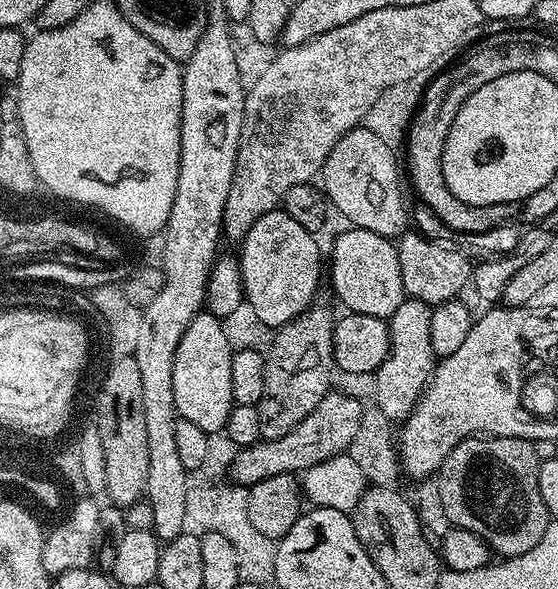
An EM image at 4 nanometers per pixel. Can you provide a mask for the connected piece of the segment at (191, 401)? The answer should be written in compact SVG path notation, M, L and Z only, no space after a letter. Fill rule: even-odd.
M200 313L193 317L185 337L181 337L181 345L177 345L173 365L173 401L178 418L193 421L193 425L208 433L226 428L233 406L232 354L220 316Z

